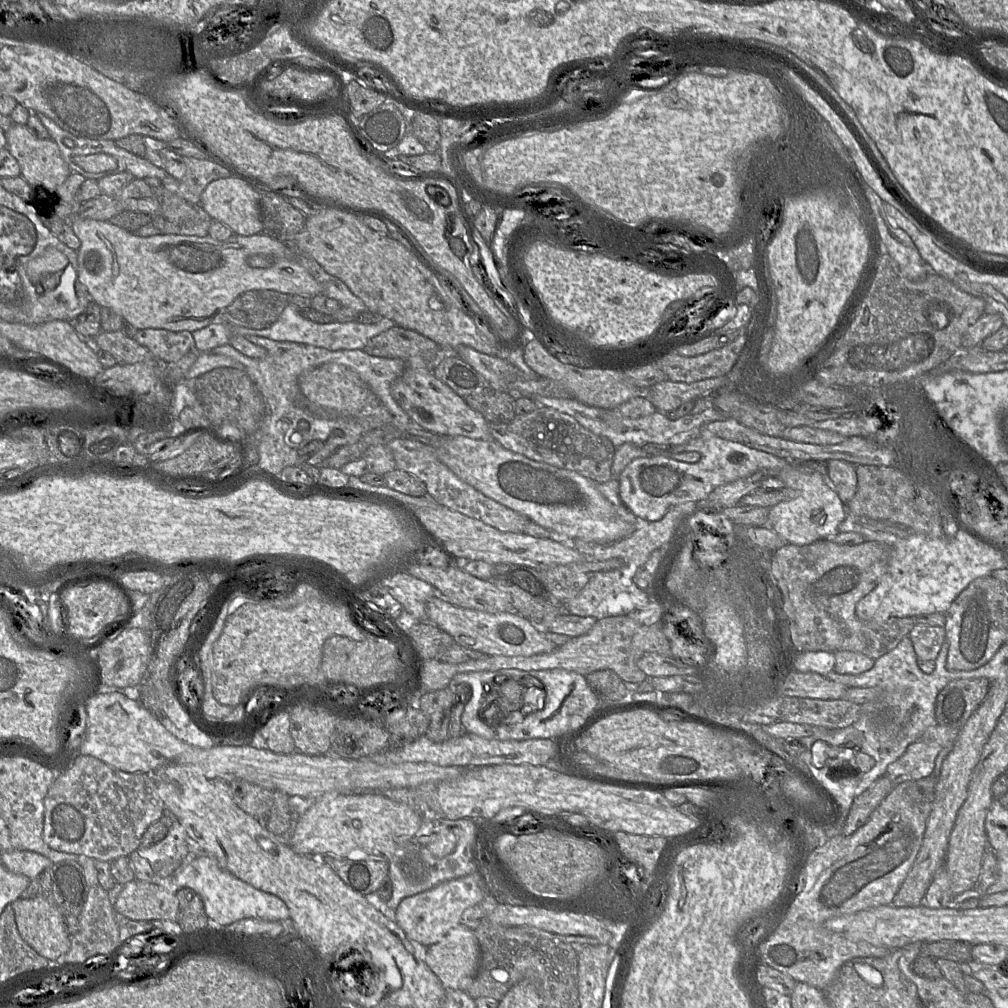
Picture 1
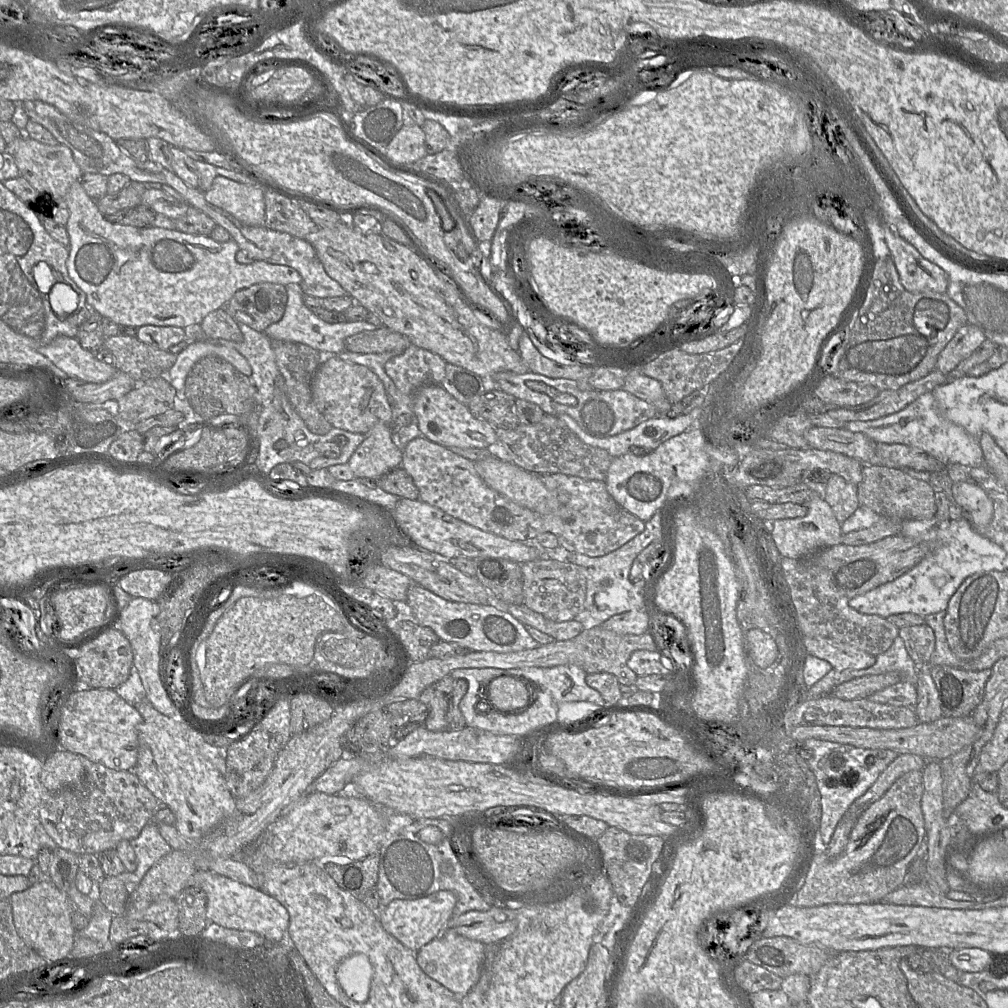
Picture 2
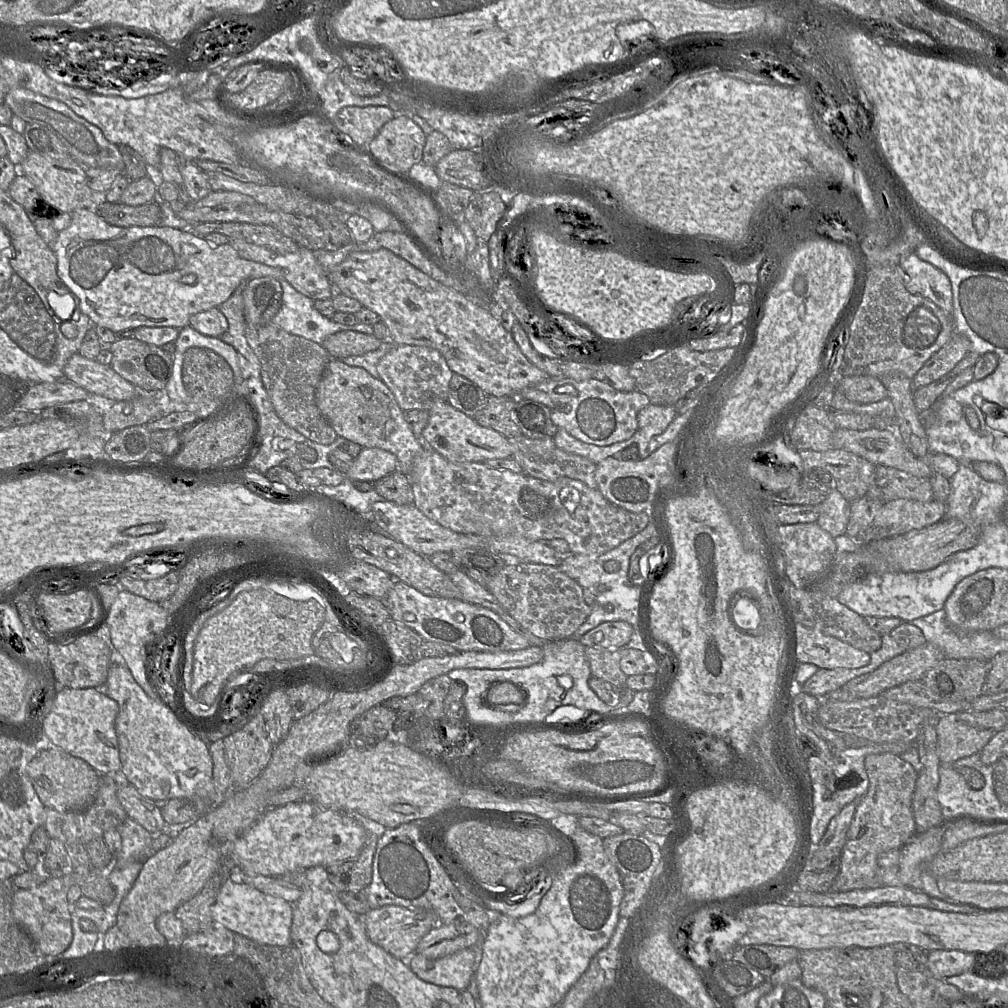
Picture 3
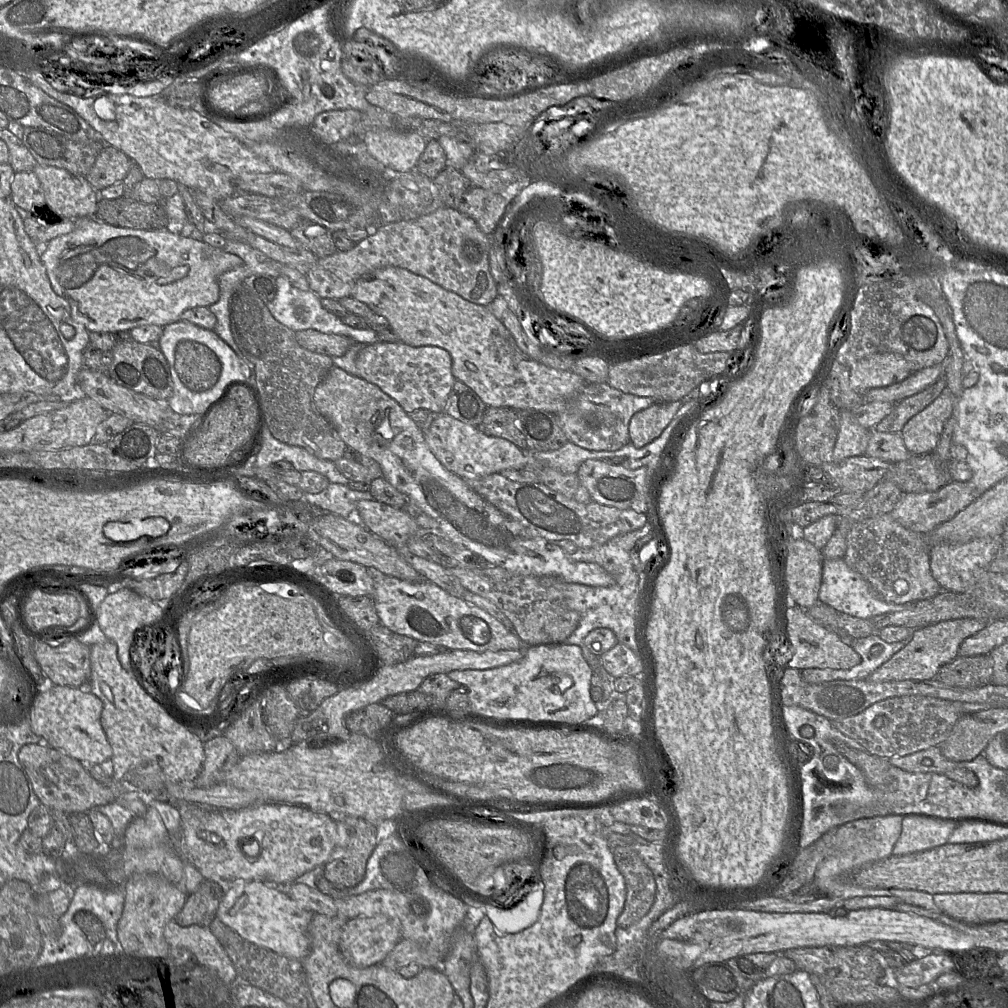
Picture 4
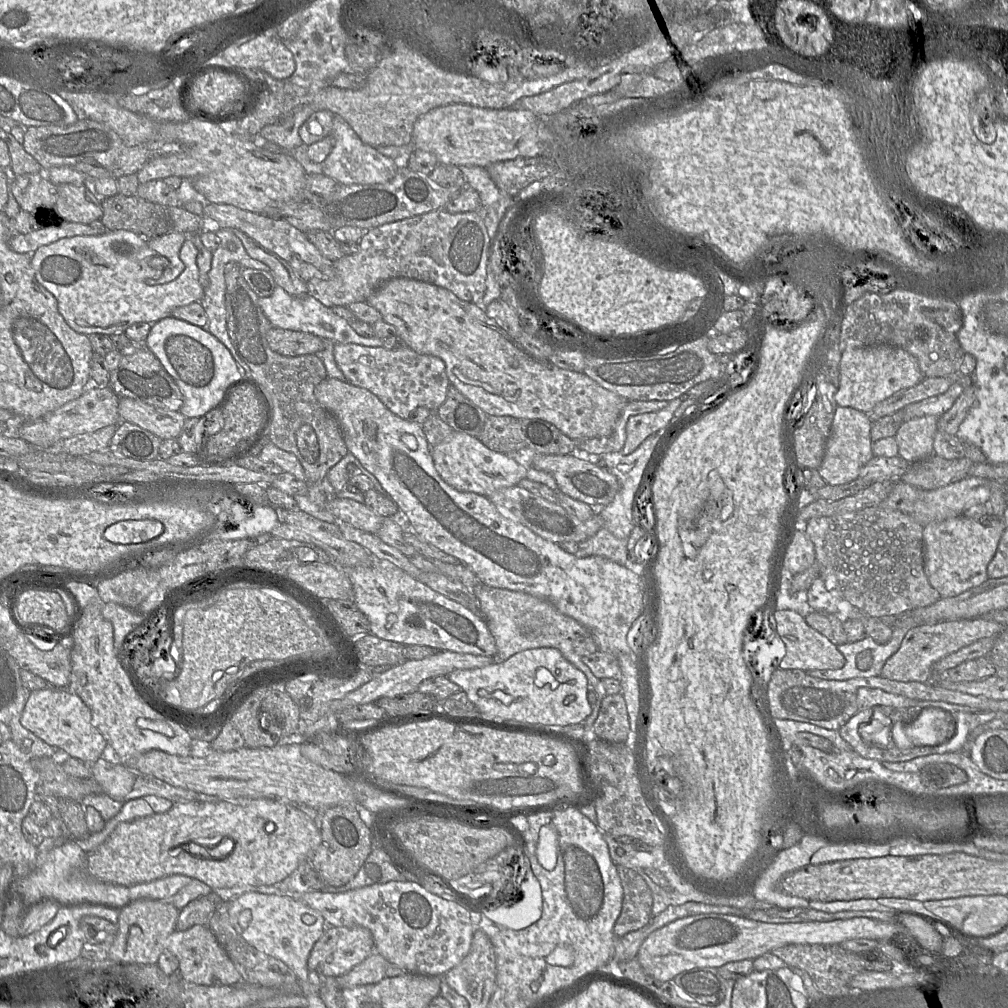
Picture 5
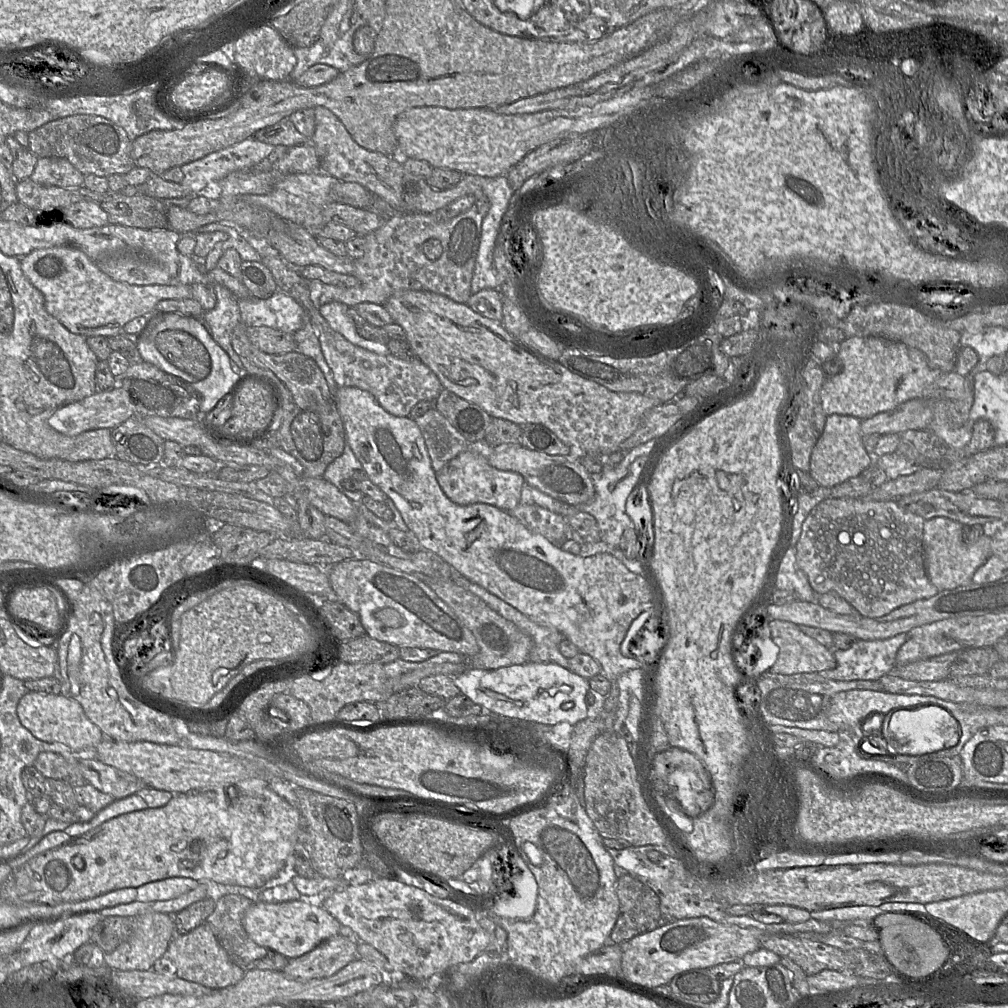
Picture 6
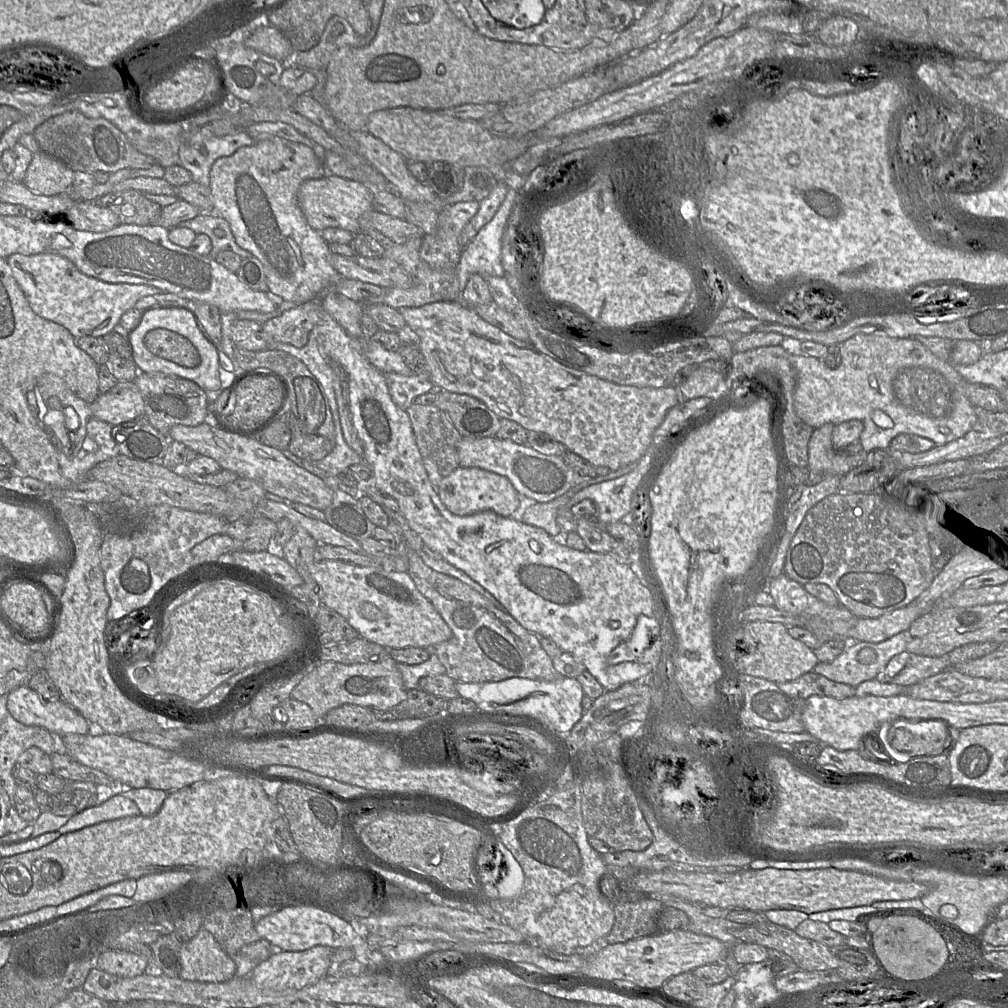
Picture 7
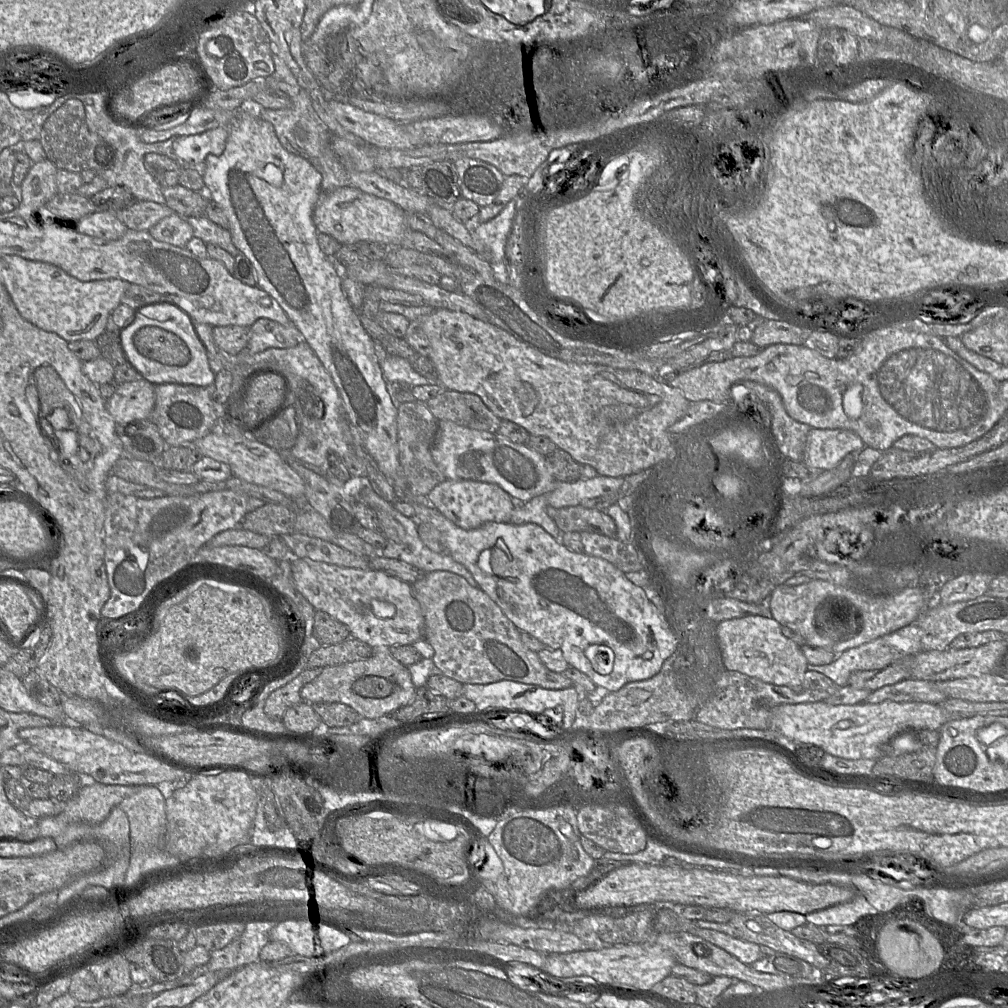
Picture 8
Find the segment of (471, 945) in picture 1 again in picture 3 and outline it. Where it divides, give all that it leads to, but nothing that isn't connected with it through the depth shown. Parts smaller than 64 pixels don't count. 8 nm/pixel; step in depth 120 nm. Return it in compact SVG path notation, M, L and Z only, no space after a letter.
M472 948L461 949L451 955L439 959L427 958L414 953L409 959L402 960L422 980L444 987L452 987L458 991L466 990L475 974L475 955Z

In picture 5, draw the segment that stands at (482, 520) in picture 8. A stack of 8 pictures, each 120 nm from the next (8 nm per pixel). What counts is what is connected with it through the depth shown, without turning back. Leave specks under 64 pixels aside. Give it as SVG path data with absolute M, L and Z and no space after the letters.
M452 431L441 443L431 448L434 466L440 477L461 492L473 492L482 496L512 487L526 478L528 470L507 454L487 448L477 437Z

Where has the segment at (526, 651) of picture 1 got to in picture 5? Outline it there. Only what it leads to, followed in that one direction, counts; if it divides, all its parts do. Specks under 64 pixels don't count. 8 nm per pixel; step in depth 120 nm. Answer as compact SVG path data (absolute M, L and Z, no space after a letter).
M386 562L347 569L353 587L353 600L358 609L367 617L370 633L383 640L393 641L404 646L425 645L440 651L452 651L479 656L495 656L496 642L486 620L480 613L432 590L417 578Z

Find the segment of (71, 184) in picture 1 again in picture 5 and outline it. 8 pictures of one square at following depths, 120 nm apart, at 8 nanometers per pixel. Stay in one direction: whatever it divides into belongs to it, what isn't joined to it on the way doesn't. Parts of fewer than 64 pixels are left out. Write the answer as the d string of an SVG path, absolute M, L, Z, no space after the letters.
M108 230L101 235L63 238L39 247L31 258L31 267L37 281L56 298L59 313L74 331L86 335L101 333L109 336L123 333L135 323L156 323L171 316L175 308L200 302L204 296L196 262L198 250L191 239L184 242L179 252L185 264L184 271L171 282L153 286L148 285L146 280L158 279L163 270L156 271L150 267L149 259L158 254L148 246L147 240L127 230Z

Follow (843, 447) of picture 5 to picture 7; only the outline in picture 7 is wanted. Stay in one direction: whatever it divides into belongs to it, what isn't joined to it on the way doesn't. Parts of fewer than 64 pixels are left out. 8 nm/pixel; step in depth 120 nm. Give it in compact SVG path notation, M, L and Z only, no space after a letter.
M827 423L814 429L808 444L808 469L811 475L836 474L844 476L853 468L861 465L869 453L849 454L836 451L832 444L835 424Z

